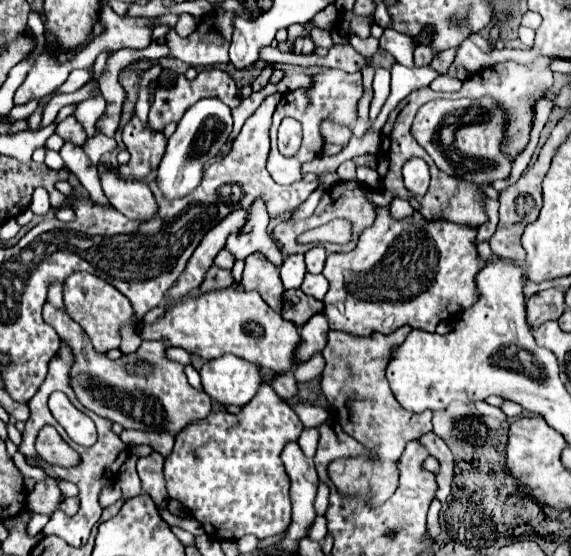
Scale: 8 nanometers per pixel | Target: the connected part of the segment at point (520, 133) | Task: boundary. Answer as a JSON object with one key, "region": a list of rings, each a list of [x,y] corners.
{"region":[[[538,58],[540,62],[532,64],[516,64],[516,62],[504,62],[498,64],[498,68],[486,68],[482,72],[476,72],[472,78],[468,78],[462,88],[456,94],[450,94],[450,98],[480,98],[480,96],[492,96],[502,106],[510,110],[510,126],[508,126],[508,140],[504,142],[504,152],[512,154],[514,158],[526,148],[530,140],[530,130],[534,122],[534,100],[542,96],[548,86],[552,86],[552,70],[550,62],[552,58]]]}

